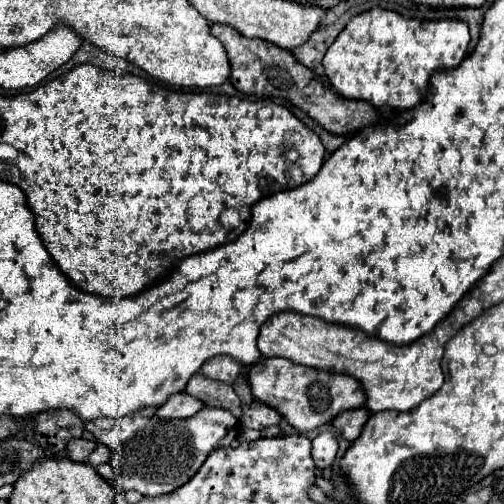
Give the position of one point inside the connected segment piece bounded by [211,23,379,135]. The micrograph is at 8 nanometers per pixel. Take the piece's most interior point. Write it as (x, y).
(259, 68)

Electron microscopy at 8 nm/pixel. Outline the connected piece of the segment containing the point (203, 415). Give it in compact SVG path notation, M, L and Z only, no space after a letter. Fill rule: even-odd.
M203 407L199 413L187 419L175 419L175 421L159 421L155 415L145 417L141 413L129 413L127 417L119 417L115 421L85 421L85 429L91 431L101 443L105 443L111 449L111 465L115 469L119 485L127 489L135 489L145 497L161 497L167 493L173 493L181 485L185 485L203 465L207 455L217 447L227 447L239 433L239 421L227 413L225 409L215 407Z

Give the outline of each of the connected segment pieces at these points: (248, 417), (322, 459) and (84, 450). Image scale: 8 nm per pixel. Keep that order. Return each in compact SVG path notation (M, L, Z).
M255 399L255 401L249 405L249 409L243 413L241 425L243 425L243 427L249 427L249 429L261 431L261 429L265 429L265 427L277 425L279 421L281 421L281 415L279 415L273 407L269 407L269 405L265 405L265 403L261 403L261 401Z
M325 431L321 435L317 435L313 439L313 447L311 447L311 457L315 461L315 465L319 469L325 469L325 467L331 467L335 455L337 455L337 437L335 433L331 431Z
M75 439L75 441L71 441L71 445L67 445L67 449L65 449L65 453L67 453L67 457L69 459L73 459L73 461L79 461L79 463L83 463L83 461L87 461L87 455L95 449L95 441L87 441L87 439Z

